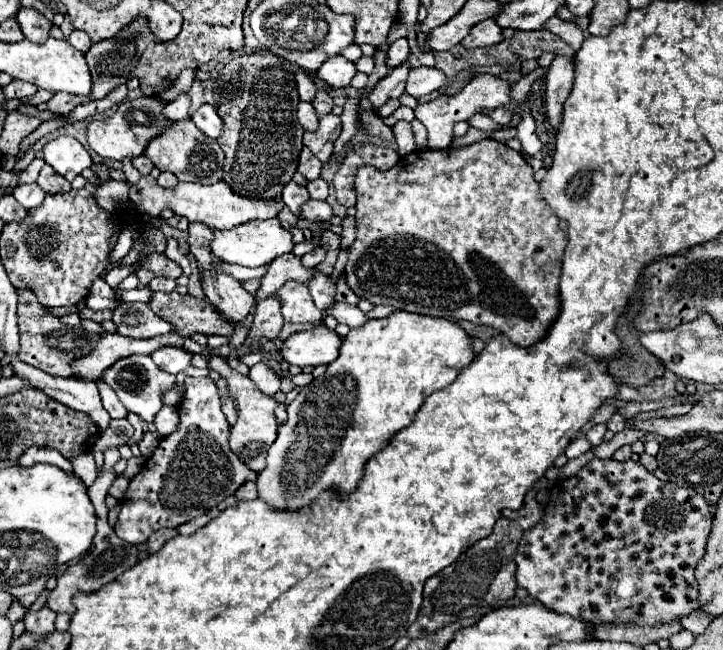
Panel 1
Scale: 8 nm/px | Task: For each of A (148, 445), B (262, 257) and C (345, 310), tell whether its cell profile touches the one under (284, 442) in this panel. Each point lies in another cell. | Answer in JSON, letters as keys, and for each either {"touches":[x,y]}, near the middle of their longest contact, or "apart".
{"A":"apart","B":"apart","C":{"touches":[360,326]}}

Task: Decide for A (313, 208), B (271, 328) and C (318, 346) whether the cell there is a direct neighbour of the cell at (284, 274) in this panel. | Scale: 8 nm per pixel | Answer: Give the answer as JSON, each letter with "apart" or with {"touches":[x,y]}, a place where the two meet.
{"A":"apart","B":{"touches":[265,297]},"C":"apart"}

